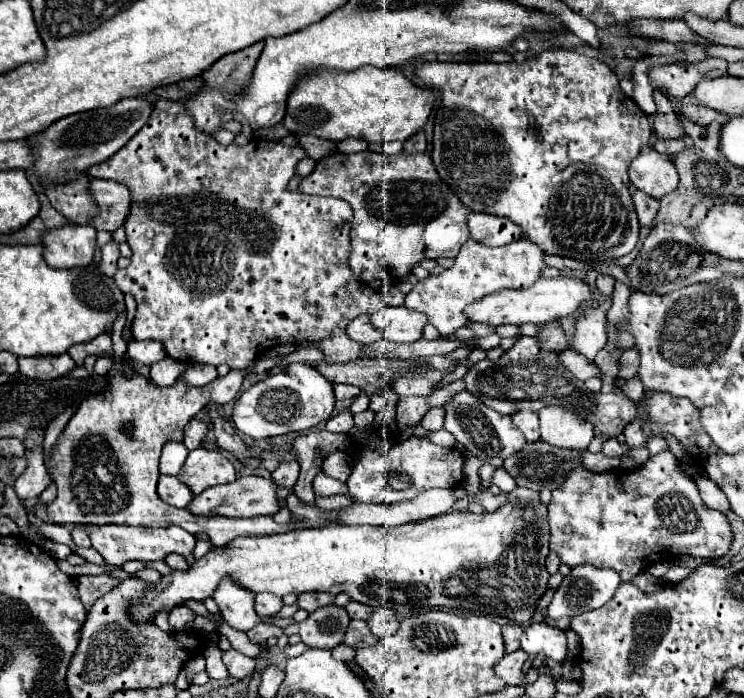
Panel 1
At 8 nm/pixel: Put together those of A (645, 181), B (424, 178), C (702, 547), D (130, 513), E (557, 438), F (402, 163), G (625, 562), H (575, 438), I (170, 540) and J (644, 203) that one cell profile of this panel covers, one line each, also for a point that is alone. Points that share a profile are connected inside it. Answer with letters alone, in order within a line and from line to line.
A
B F
C G
D
E H
I
J

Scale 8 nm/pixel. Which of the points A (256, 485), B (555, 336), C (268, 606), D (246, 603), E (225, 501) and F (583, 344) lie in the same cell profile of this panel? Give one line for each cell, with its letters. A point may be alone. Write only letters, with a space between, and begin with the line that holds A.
A E
B
C
D
F

